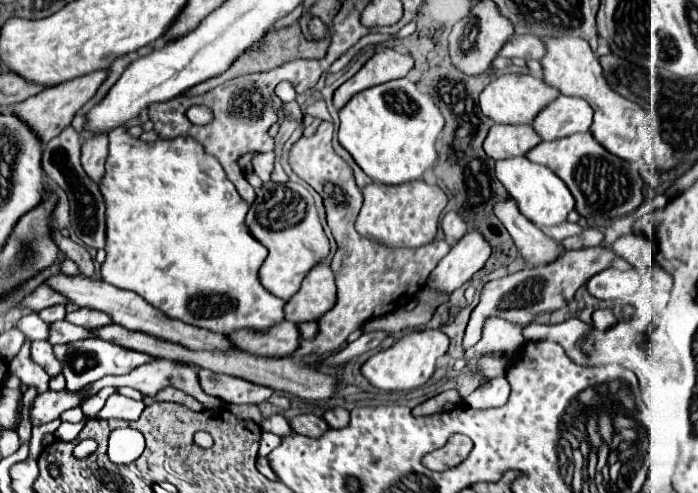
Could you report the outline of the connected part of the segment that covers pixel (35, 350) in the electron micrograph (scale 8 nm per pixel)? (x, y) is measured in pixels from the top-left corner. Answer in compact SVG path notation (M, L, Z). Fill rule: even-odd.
M34 341L32 343L32 359L46 369L48 375L62 373L62 363L58 363L52 345L48 341Z

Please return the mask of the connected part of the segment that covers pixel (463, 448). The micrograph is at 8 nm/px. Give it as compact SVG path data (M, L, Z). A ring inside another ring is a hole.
M452 435L442 449L436 449L424 457L424 465L434 471L446 471L456 467L472 451L472 441L466 435Z

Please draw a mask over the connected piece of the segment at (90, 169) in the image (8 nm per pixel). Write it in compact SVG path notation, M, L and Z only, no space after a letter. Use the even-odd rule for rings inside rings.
M96 135L82 145L82 159L80 159L82 167L86 175L90 175L90 179L94 179L96 183L100 183L104 175L106 157L108 157L108 137L106 135Z

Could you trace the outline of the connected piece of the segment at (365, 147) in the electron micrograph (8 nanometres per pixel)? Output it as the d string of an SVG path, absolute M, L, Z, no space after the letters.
M404 77L354 95L340 109L338 141L372 181L400 185L420 179L432 167L436 161L434 143L442 127L444 117L436 103Z

